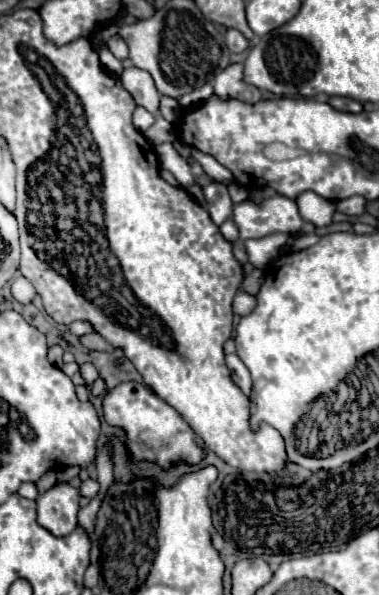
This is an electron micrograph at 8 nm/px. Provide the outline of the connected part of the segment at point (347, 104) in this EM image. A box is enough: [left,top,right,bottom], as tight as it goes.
[329,97,363,113]

